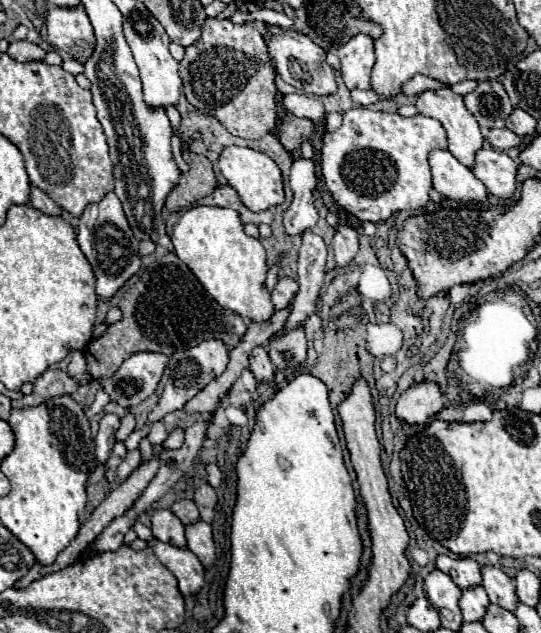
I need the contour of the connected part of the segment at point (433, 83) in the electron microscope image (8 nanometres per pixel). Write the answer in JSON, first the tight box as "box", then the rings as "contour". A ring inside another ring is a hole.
{"box":[402,74,442,96],"contour":[[[418,74],[418,76],[410,78],[406,84],[402,84],[402,94],[404,94],[404,96],[418,96],[418,94],[422,94],[424,90],[434,90],[434,88],[440,88],[440,86],[442,86],[442,84],[440,84],[438,80]]]}

